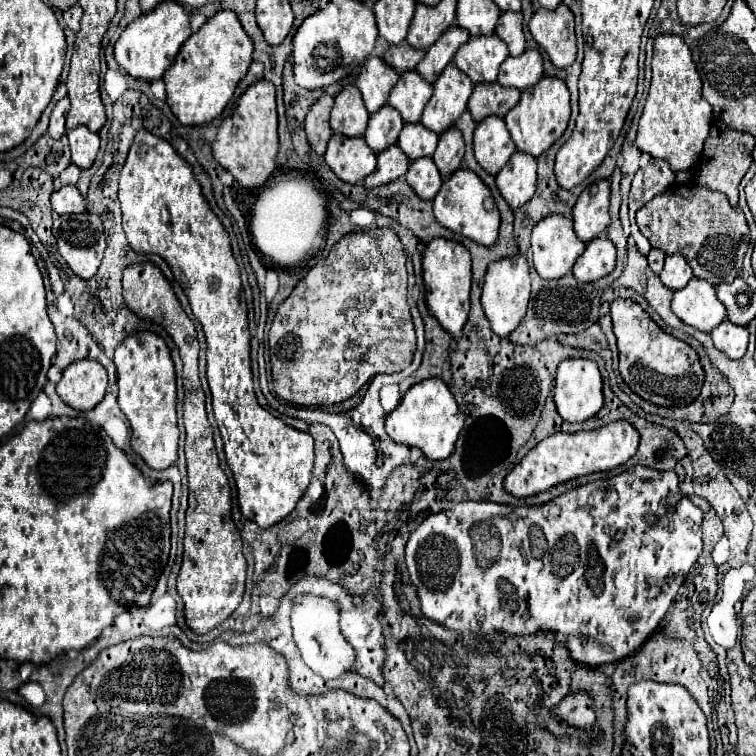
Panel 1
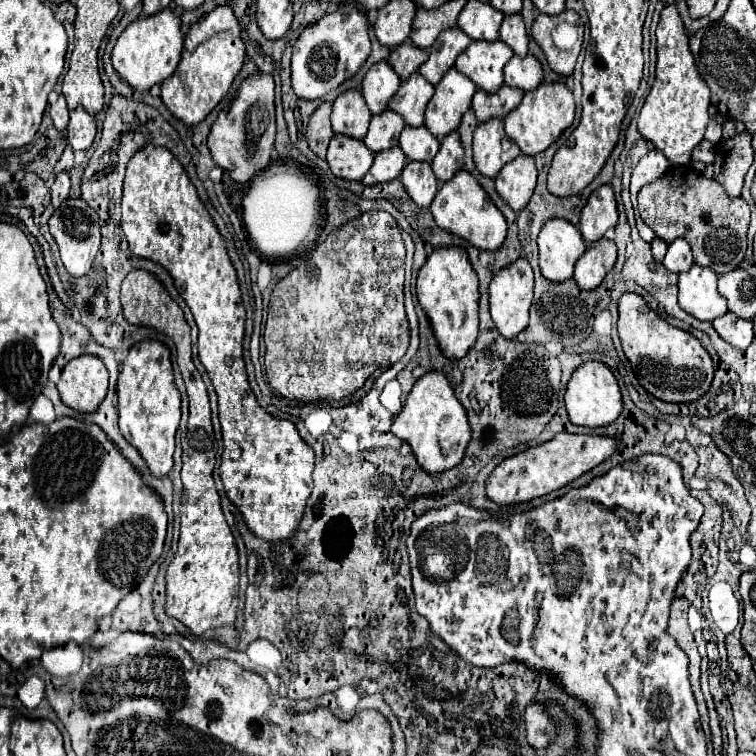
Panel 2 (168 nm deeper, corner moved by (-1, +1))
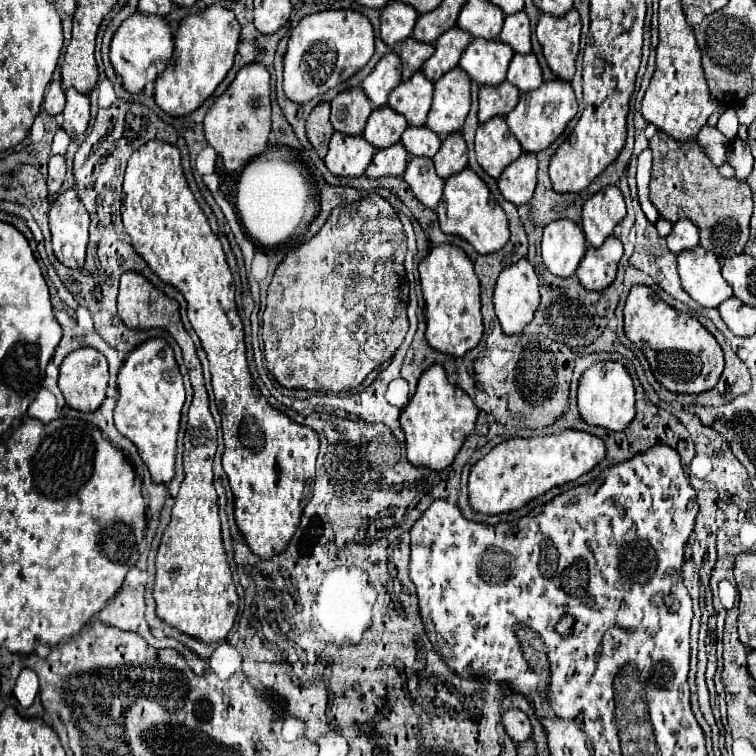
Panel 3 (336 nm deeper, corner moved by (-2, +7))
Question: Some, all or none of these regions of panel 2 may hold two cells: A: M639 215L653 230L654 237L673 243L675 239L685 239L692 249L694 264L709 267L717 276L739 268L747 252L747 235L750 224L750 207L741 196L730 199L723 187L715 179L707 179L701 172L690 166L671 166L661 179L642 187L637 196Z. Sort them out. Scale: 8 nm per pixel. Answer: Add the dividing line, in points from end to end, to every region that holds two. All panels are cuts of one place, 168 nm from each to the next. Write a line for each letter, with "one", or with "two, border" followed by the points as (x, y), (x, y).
A: one

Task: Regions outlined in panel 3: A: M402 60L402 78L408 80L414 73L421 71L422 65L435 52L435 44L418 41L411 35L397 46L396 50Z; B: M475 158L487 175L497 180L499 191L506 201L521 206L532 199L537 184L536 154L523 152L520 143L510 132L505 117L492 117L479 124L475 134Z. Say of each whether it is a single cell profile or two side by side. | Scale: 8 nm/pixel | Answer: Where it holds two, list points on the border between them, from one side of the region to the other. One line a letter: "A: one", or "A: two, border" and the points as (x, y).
A: one
B: two, border (522, 151), (521, 155), (500, 173), (498, 179)

